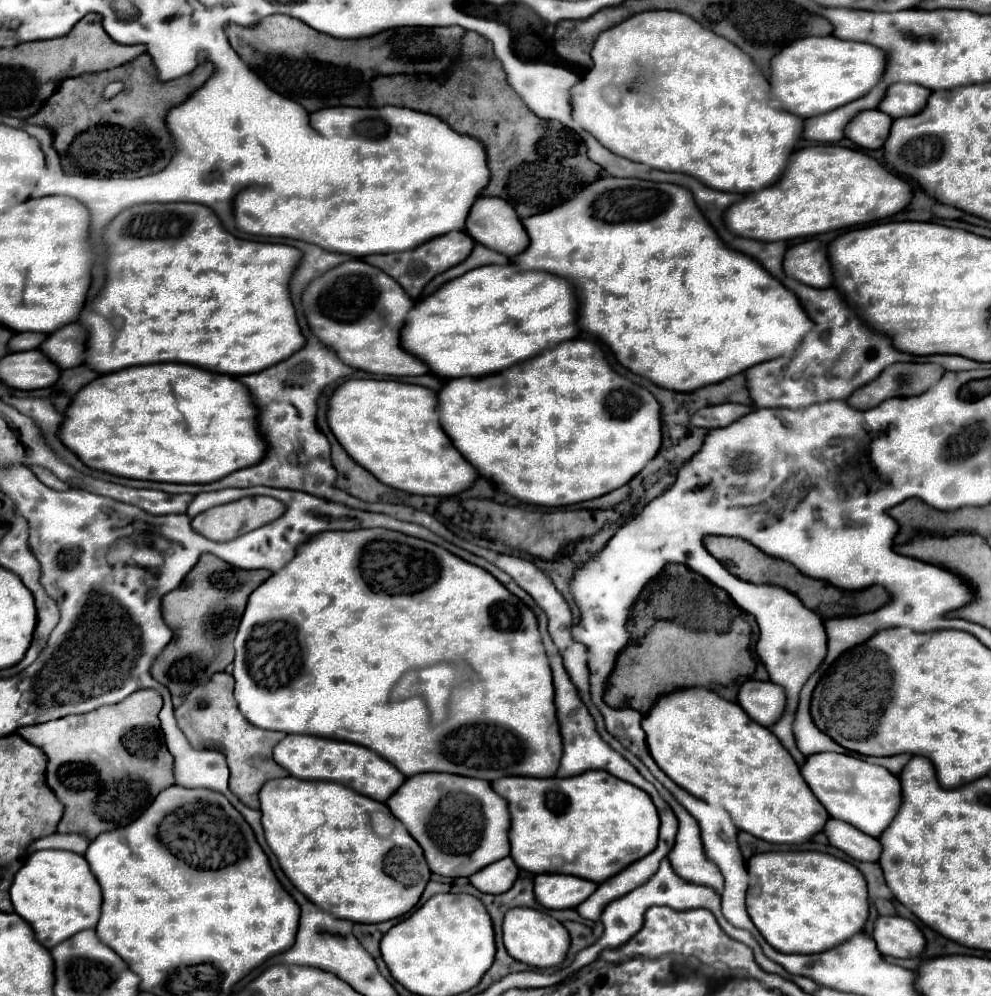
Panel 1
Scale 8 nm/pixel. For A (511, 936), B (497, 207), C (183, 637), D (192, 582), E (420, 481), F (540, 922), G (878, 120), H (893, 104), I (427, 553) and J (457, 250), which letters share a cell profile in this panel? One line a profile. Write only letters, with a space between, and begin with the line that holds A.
A F
B
C D
E
G
H
I
J

